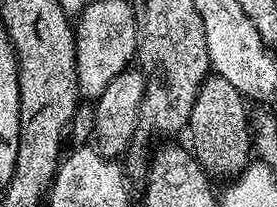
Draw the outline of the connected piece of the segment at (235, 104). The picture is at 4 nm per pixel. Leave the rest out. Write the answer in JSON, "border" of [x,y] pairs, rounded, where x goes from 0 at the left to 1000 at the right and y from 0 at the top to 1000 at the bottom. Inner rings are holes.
{"border":[[[762,353],[722,411],[722,449],[708,449],[708,507],[693,507],[679,647],[700,686],[693,744],[747,845],[841,855],[906,783],[910,575],[903,594],[888,507],[892,483],[852,430],[852,411],[809,391],[809,372]]]}

